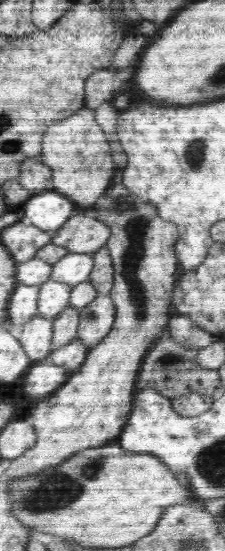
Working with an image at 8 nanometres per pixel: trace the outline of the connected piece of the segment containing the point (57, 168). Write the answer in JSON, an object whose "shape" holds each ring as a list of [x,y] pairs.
{"shape":[[[83,108],[73,116],[55,122],[45,132],[45,142],[39,158],[45,158],[45,164],[53,170],[53,190],[63,192],[75,204],[92,208],[96,202],[111,188],[111,180],[115,174],[115,164],[111,156],[109,142],[97,126],[93,110]]]}

